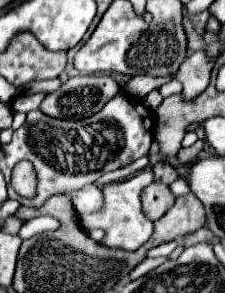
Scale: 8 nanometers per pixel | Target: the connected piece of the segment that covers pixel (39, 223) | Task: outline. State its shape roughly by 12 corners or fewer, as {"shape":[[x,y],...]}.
{"shape":[[53,217],[29,219],[21,239],[29,239],[43,231],[57,231],[59,221]]}

